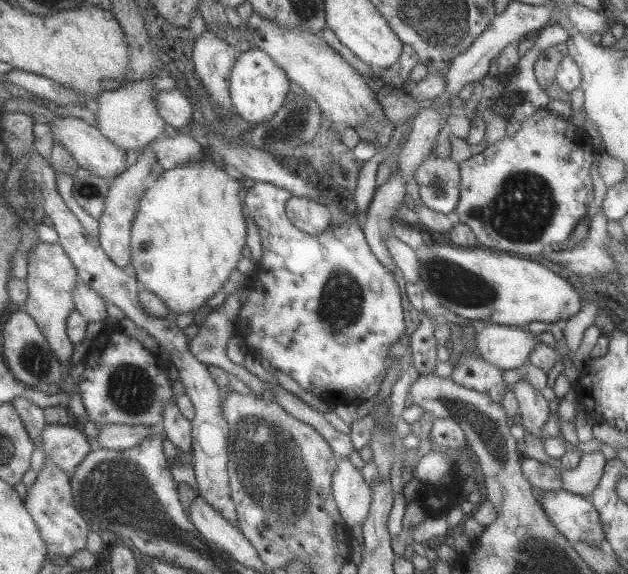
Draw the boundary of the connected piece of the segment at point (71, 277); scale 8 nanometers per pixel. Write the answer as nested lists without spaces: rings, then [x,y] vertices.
[[[59,241],[38,244],[30,254],[28,268],[29,277],[25,280],[29,285],[30,294],[23,308],[37,320],[39,328],[49,340],[50,347],[54,349],[60,363],[66,368],[75,353],[75,344],[68,334],[68,319],[76,310],[74,291],[80,281],[78,268]]]

